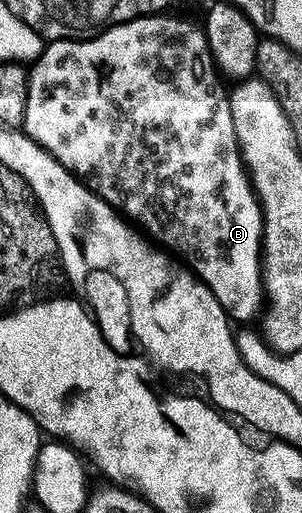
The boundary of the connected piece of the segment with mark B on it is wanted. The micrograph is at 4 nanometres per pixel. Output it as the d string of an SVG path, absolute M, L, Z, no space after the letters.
M172 16L136 18L132 22L123 23L113 30L105 30L103 34L90 38L52 42L31 67L28 75L28 103L22 130L50 156L54 156L58 164L62 164L70 173L75 174L92 193L98 195L103 202L109 202L125 219L135 223L153 243L159 244L165 251L175 255L187 269L210 288L210 292L214 292L214 296L220 301L233 323L252 324L255 318L257 321L261 317L266 306L263 260L264 207L256 197L256 188L252 185L244 157L240 155L240 141L234 126L230 90L229 87L224 87L225 79L216 69L216 61L207 34L199 25L195 26L184 18L168 17Z

